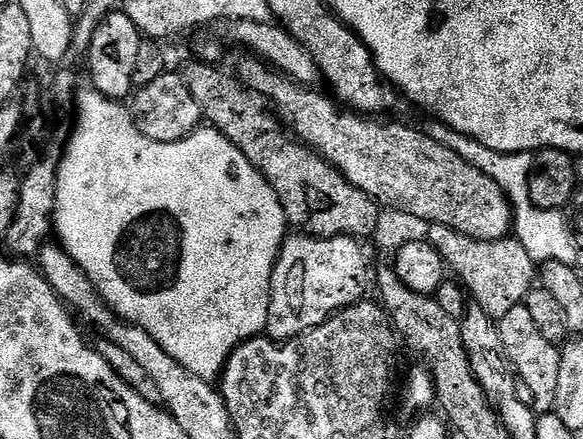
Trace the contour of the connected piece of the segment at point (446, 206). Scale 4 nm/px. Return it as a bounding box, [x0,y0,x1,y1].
[237,59,513,241]

